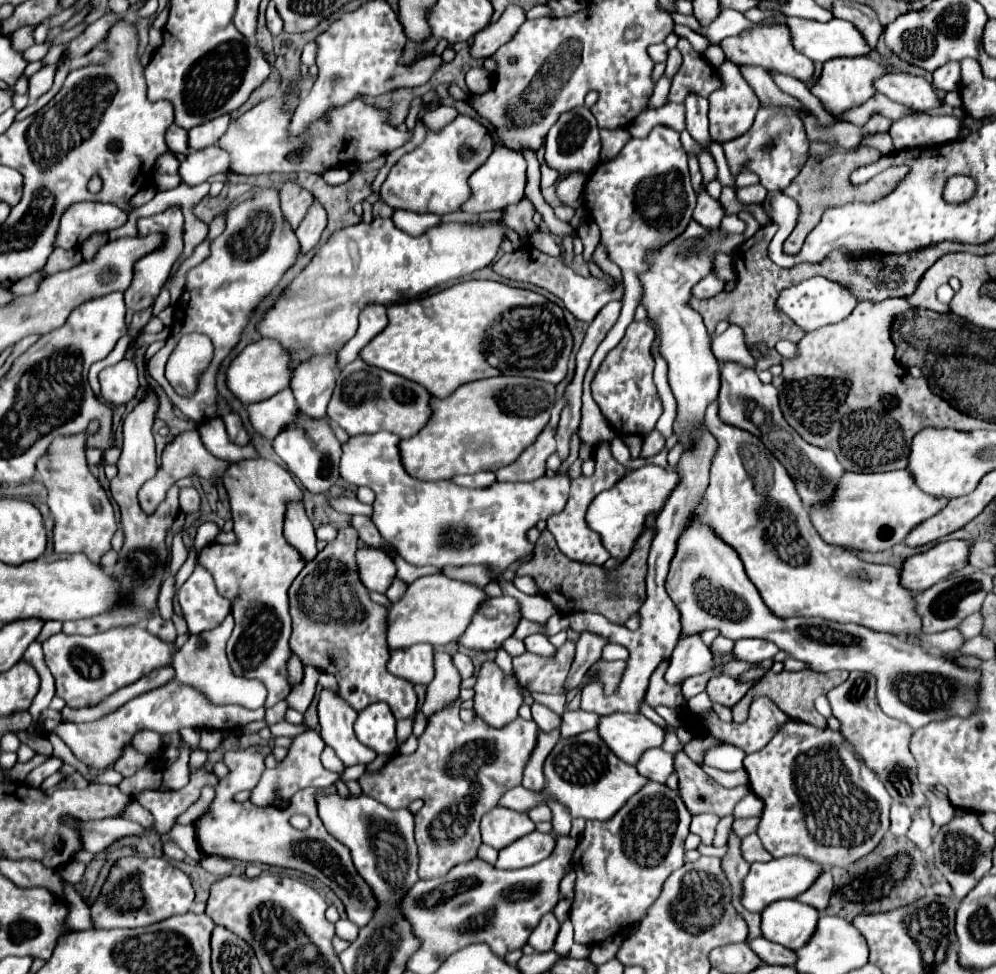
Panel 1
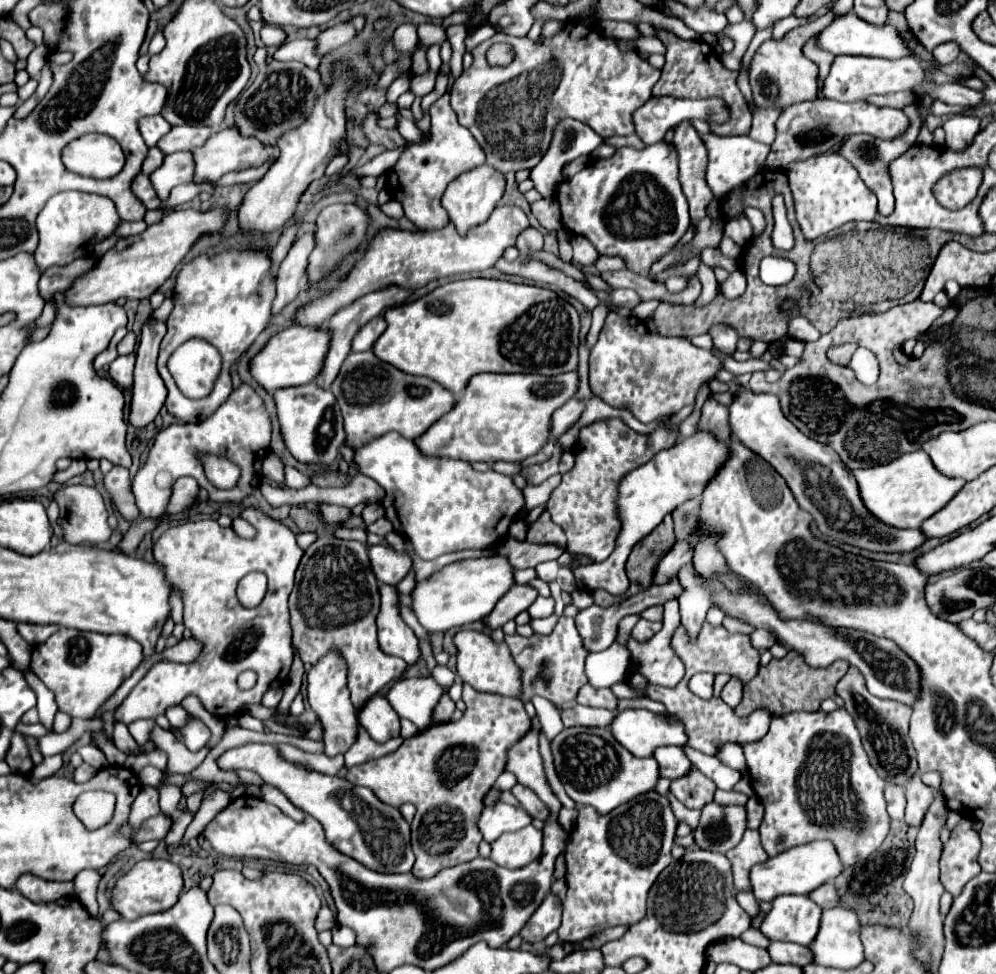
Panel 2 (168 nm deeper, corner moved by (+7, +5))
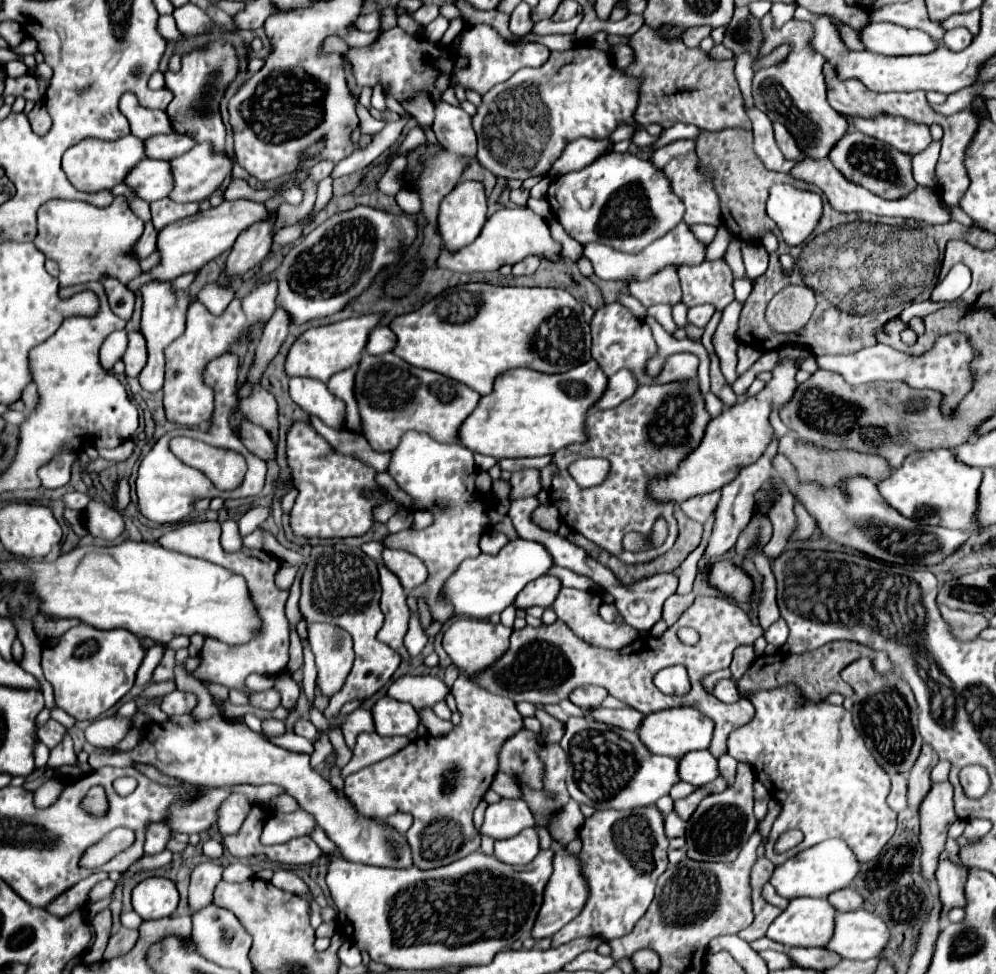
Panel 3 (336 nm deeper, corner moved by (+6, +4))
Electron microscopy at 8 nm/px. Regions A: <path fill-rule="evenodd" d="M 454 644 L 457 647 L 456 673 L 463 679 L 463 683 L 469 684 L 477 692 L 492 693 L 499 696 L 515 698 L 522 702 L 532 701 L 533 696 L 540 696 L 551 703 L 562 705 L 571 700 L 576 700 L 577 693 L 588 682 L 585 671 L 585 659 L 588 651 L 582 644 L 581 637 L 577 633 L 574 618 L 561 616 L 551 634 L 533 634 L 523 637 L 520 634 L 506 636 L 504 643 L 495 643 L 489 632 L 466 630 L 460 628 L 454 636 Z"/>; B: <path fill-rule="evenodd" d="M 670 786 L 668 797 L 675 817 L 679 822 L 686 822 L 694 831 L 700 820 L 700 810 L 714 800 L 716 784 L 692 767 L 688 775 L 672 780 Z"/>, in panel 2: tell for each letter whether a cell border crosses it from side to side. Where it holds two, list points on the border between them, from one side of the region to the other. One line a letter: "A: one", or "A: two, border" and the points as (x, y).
A: two, border (505, 641), (512, 660), (520, 670), (522, 699)
B: two, border (669, 794), (673, 795), (687, 808), (697, 808), (699, 810)

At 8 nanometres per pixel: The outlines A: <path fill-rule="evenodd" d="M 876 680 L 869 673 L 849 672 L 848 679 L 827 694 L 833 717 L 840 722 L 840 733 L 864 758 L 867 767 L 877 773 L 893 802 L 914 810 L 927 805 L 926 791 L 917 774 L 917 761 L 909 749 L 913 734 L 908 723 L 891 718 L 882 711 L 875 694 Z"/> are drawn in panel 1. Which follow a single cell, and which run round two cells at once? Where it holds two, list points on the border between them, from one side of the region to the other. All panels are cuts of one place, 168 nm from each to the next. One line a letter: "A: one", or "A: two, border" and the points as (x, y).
A: one

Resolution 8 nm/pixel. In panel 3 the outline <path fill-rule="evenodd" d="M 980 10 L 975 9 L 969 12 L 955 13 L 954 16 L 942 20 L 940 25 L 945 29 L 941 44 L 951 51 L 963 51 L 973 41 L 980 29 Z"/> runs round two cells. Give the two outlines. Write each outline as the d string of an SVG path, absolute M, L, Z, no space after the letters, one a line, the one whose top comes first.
M975 9L969 12L955 13L954 16L942 20L940 25L945 31L955 29L958 27L965 27L965 29L970 30L972 36L977 35L980 29L980 10Z
M958 27L945 31L941 44L951 51L958 52L969 47L972 41L973 36L970 34L970 30L965 29L965 27Z

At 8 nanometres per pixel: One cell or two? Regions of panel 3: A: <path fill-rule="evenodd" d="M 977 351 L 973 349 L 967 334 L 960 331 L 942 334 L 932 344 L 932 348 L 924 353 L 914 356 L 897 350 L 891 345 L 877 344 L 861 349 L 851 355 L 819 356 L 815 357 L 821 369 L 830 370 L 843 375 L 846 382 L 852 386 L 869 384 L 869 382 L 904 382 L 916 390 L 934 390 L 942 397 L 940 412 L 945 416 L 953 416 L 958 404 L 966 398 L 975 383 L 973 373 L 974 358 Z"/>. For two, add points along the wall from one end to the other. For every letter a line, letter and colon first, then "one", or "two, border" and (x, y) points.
A: one

